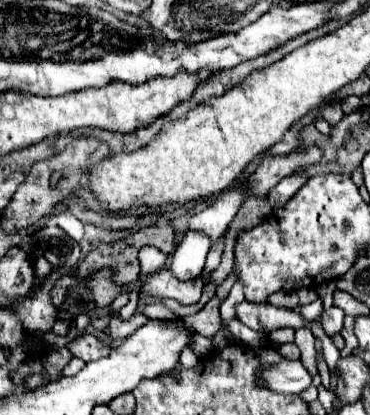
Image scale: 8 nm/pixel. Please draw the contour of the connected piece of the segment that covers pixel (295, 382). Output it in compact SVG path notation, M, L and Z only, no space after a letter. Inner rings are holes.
M283 359L279 365L259 369L259 385L275 393L301 393L311 385L311 375L301 361Z

